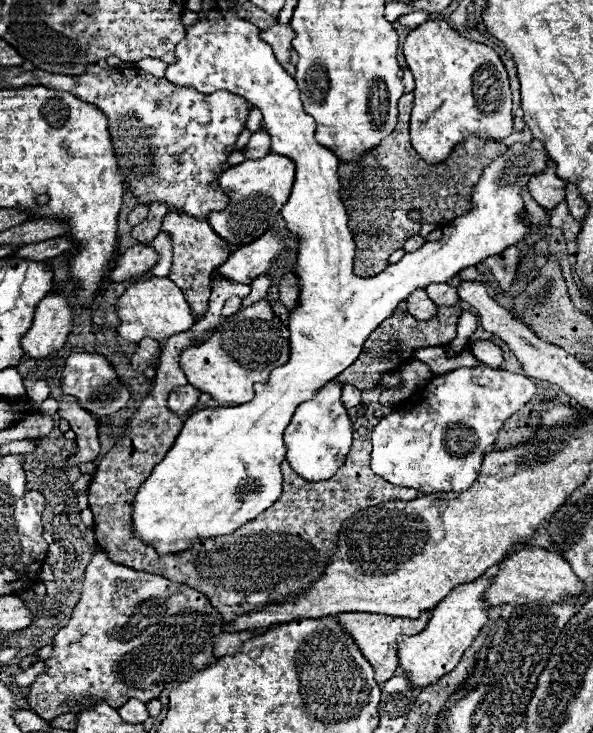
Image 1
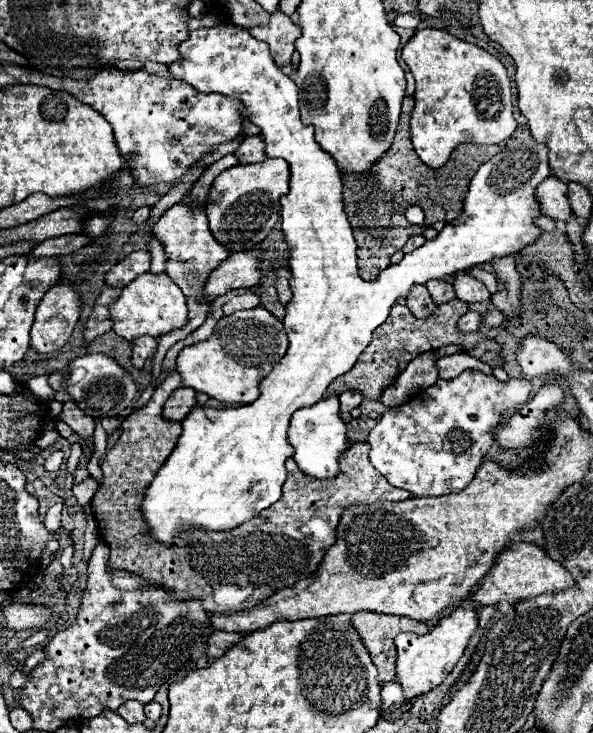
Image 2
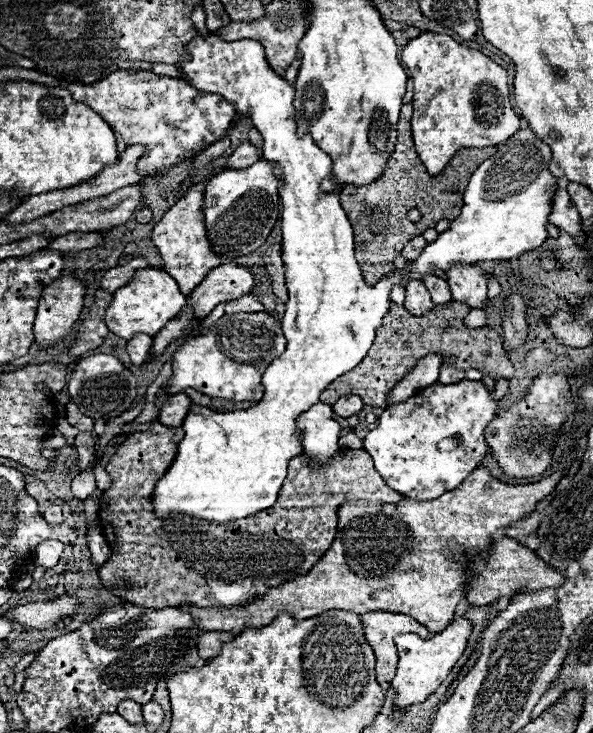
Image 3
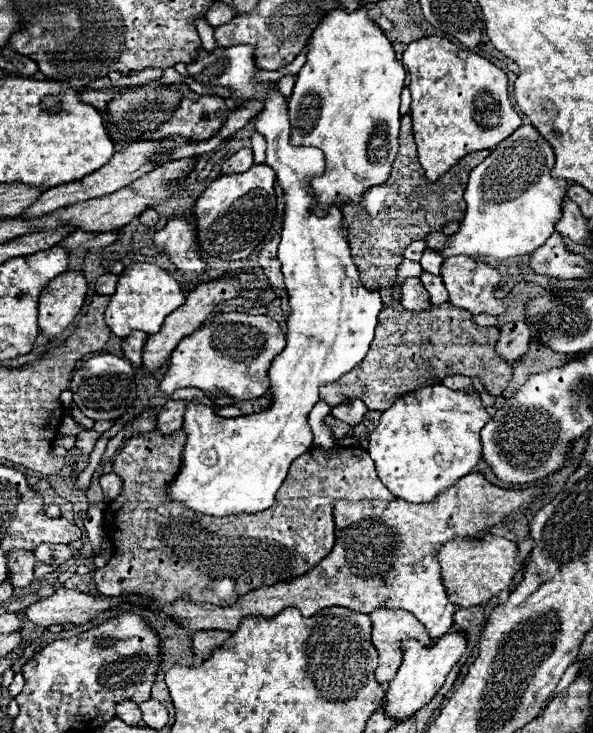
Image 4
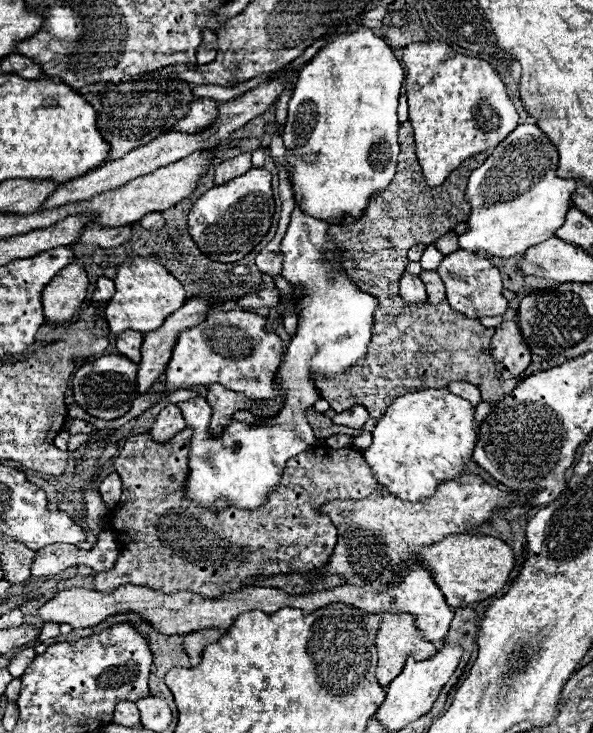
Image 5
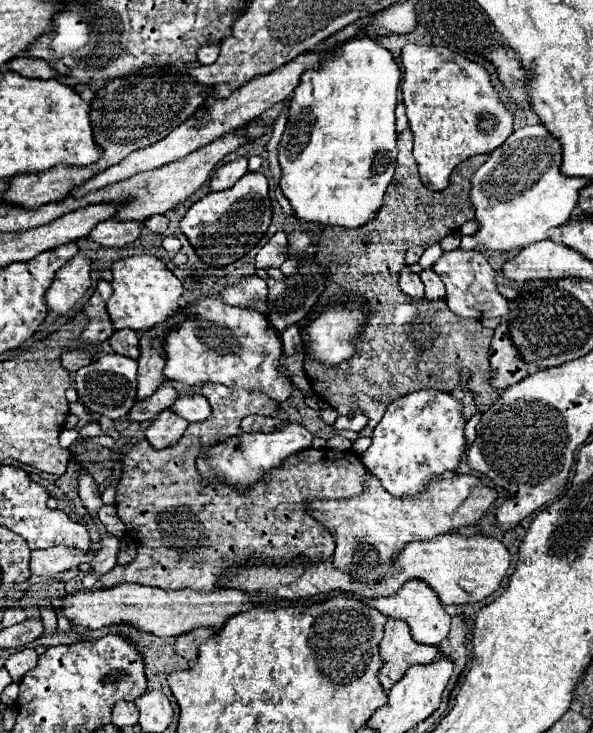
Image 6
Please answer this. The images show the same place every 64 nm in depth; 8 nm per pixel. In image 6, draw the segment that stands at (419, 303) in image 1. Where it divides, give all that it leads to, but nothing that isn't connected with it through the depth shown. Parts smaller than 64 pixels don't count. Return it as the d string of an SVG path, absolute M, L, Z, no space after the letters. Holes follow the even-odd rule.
M408 266L400 272L400 290L408 296L408 298L424 298L424 284L420 280L418 274L414 274Z

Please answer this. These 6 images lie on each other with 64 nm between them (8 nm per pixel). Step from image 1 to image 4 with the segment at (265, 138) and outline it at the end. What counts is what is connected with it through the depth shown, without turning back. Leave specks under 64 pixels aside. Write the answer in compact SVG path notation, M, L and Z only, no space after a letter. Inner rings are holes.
M242 148L236 154L232 154L224 164L222 164L222 174L228 172L244 172L254 164L254 156L252 156L252 148Z

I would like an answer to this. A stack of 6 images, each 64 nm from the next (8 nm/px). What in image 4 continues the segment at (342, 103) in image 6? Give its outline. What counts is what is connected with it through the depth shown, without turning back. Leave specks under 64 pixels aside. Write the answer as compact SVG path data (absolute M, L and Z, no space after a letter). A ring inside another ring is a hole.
M338 6L330 10L312 32L306 44L306 64L298 72L296 86L290 96L290 124L292 144L316 146L326 156L326 172L312 182L316 196L316 212L328 204L356 202L370 186L382 184L390 176L392 160L398 152L398 126L400 126L400 94L406 80L406 70L396 58L392 42L384 36L380 26L368 16L368 8L348 12Z

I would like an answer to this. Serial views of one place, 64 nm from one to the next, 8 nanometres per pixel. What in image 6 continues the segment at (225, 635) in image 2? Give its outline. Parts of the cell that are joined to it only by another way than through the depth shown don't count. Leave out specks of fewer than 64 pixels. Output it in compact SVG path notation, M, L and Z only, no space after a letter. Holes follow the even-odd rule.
M196 628L192 632L186 632L182 636L176 638L174 648L178 650L178 654L186 660L194 660L198 656L198 648L202 642L206 642L208 638L212 638L216 634L214 628Z

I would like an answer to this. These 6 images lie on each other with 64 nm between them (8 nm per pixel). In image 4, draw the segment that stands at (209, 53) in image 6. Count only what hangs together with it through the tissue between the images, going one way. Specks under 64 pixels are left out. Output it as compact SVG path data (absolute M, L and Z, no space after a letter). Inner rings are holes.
M196 18L196 30L200 34L200 40L202 40L202 46L212 50L216 46L216 40L214 40L214 28L204 20L204 18Z

